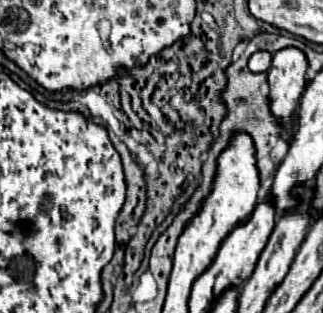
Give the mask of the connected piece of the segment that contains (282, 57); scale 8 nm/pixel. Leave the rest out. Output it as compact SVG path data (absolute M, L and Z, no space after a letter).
M294 47L278 51L272 59L272 67L268 73L268 97L272 103L272 113L282 121L282 125L292 125L296 119L298 99L302 97L306 87L306 69L306 55L302 55L302 51Z

